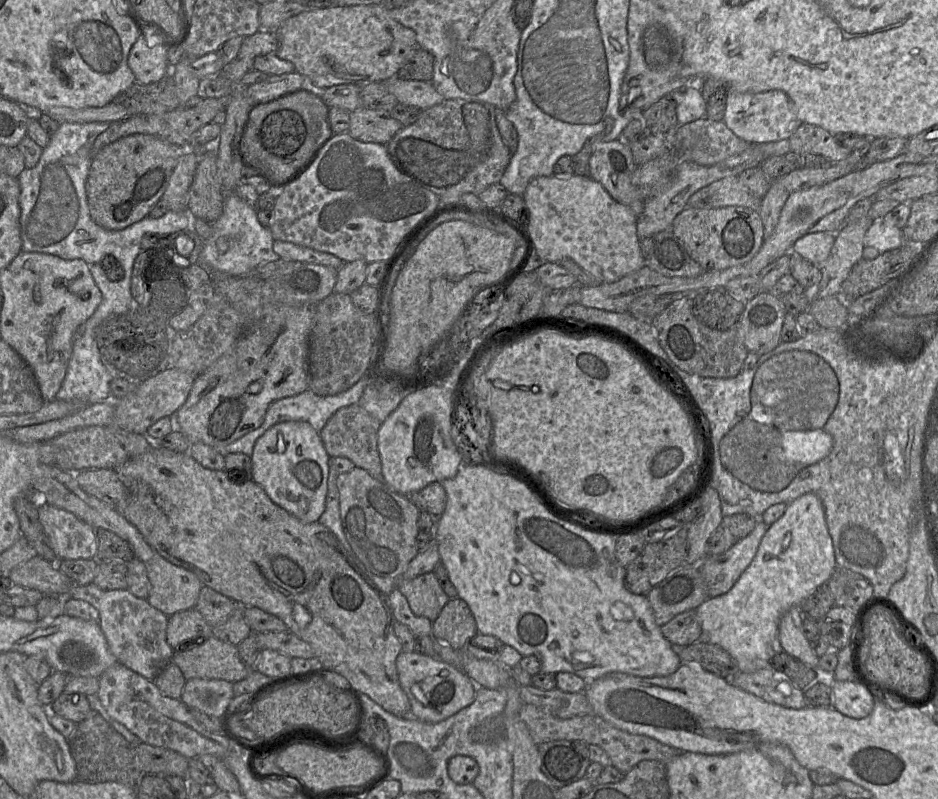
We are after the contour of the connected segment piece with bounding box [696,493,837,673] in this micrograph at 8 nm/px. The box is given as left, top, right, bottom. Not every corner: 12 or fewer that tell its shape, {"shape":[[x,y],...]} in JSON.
{"shape":[[806,493],[732,588],[697,607],[698,641],[739,672],[770,666],[781,617],[836,566]]}

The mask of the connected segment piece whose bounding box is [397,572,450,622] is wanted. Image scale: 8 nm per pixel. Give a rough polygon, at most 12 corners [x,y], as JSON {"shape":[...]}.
{"shape":[[434,572],[397,588],[412,612],[431,622],[450,599]]}

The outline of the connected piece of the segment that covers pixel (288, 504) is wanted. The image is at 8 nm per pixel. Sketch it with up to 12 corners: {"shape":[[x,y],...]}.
{"shape":[[305,421],[255,443],[251,479],[305,523],[326,506],[330,456]]}

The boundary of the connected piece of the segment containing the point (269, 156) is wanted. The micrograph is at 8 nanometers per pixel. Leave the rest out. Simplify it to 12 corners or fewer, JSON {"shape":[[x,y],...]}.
{"shape":[[299,90],[254,105],[244,165],[271,188],[332,137],[322,98]]}

